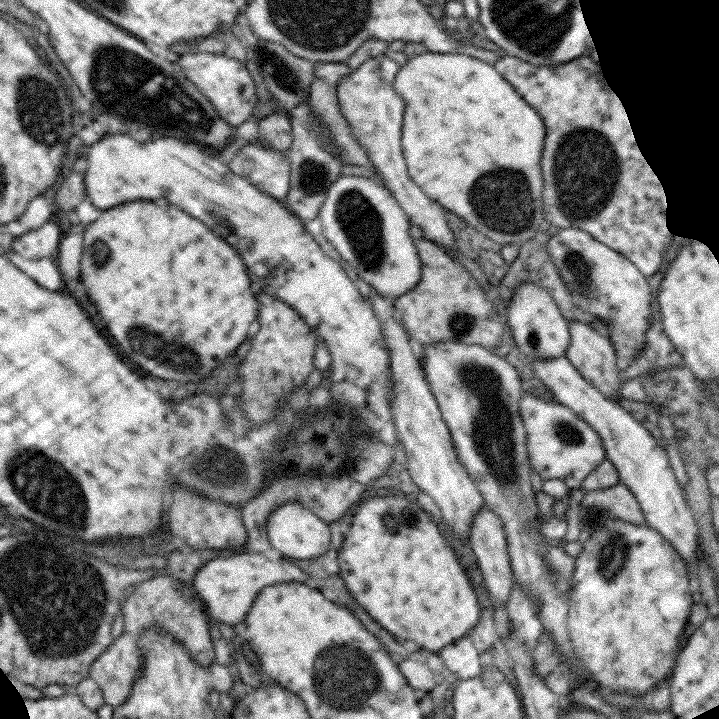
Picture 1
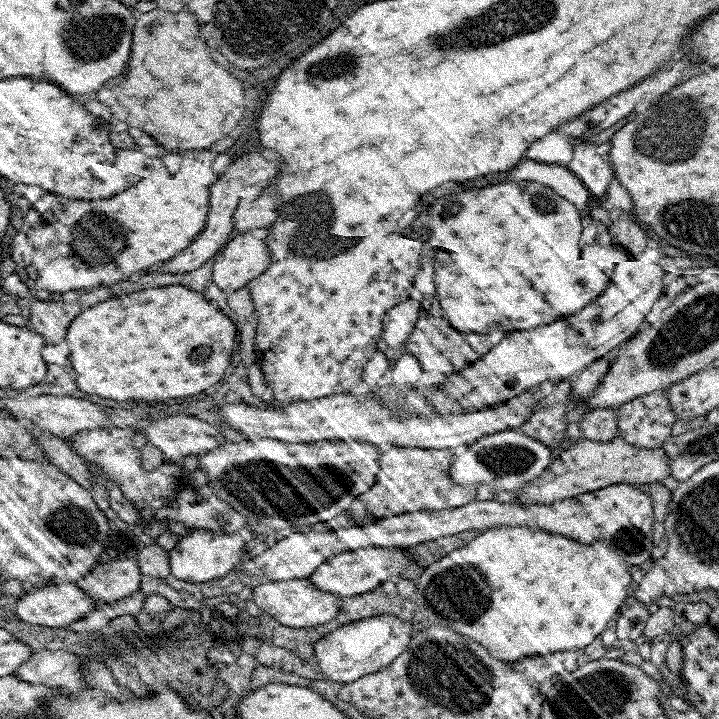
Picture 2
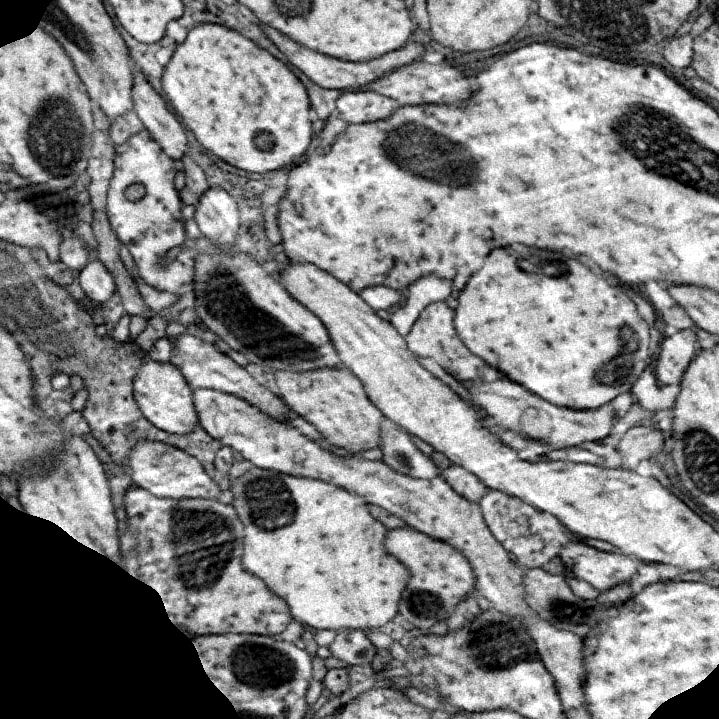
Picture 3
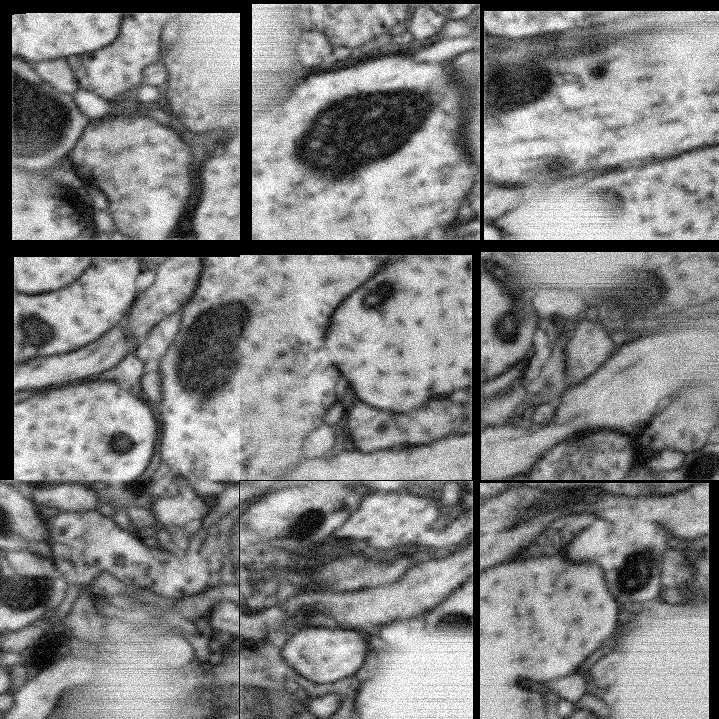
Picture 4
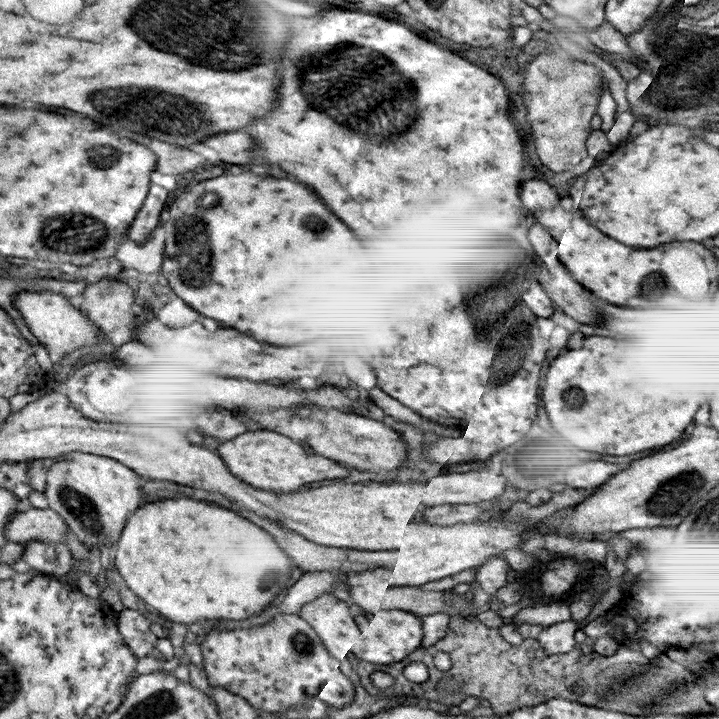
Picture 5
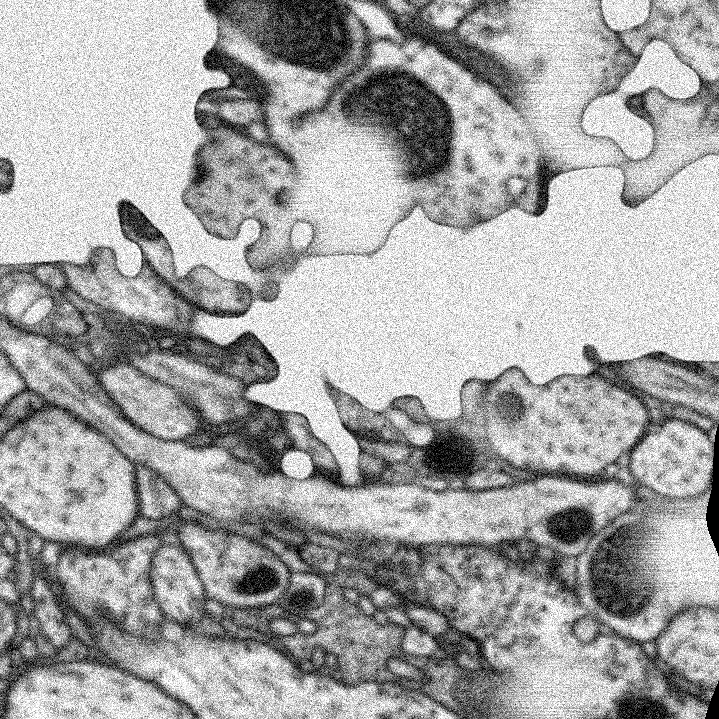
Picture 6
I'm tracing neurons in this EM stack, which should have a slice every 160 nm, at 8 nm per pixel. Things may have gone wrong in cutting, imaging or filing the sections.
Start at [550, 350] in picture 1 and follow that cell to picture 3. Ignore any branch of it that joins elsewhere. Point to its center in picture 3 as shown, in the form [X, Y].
[432, 507]

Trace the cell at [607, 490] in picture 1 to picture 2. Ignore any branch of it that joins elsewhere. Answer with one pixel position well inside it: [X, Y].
[120, 579]

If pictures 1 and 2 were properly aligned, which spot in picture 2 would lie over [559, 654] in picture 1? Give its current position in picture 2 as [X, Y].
[19, 443]

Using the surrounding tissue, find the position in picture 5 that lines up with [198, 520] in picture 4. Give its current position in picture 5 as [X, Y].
[483, 496]

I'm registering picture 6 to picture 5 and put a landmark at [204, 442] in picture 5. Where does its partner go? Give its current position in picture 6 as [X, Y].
[112, 380]

